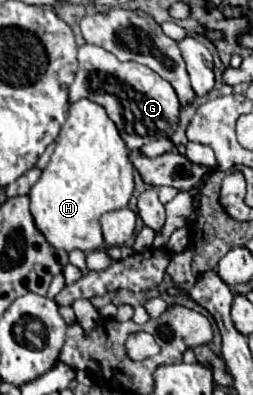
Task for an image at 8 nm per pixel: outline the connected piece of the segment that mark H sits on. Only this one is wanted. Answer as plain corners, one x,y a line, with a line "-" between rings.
81,98
79,102
73,103
69,101
67,116
61,132
59,130
55,152
47,168
41,172
41,178
35,182
35,186
29,192
31,214
35,218
37,228
55,248
67,252
75,248
81,248
83,252
97,250
103,246
103,236
99,226
101,214
125,208
131,194
133,194
133,164
129,162
129,150
123,138
119,136
117,126
111,122
111,118
107,118
107,112
97,102
91,102
89,98

